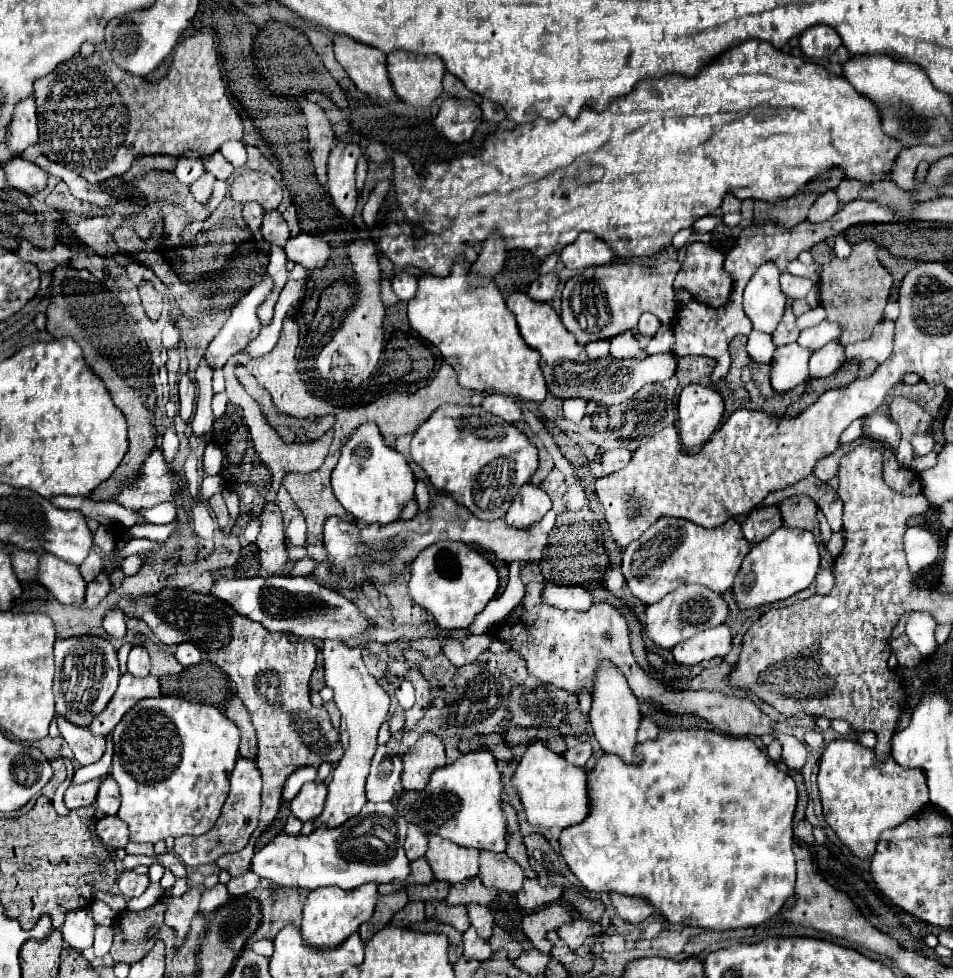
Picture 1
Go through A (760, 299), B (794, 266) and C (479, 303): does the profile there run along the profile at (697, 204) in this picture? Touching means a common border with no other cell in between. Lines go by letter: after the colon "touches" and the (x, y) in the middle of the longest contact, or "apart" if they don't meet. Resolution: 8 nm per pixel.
A: apart
B: apart
C: touches (449, 269)

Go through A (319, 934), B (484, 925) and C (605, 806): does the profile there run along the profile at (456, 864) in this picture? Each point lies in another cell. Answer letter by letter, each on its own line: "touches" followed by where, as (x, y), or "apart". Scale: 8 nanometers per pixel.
A: apart
B: apart
C: apart

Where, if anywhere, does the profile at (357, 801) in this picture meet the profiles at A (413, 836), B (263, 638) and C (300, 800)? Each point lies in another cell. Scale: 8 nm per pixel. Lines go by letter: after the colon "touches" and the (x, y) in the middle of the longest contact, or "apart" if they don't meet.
A: apart
B: touches (341, 747)
C: touches (324, 802)

